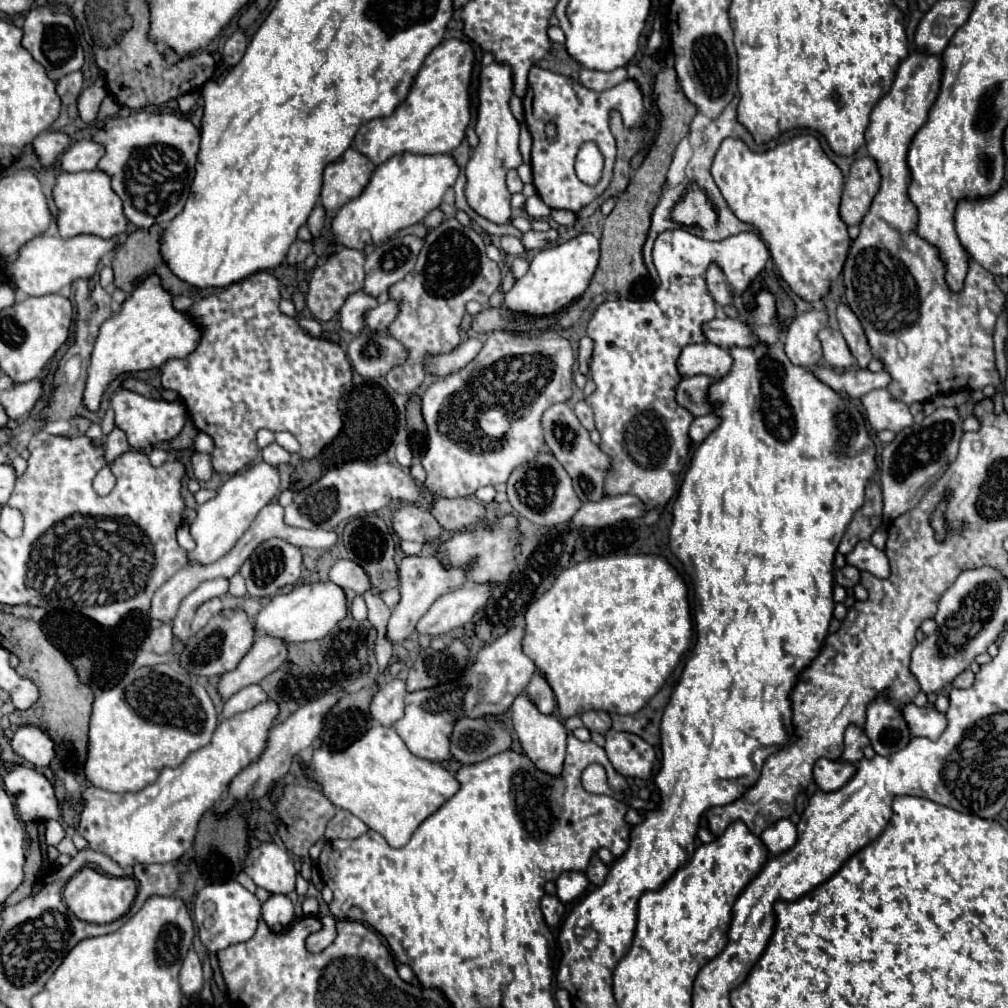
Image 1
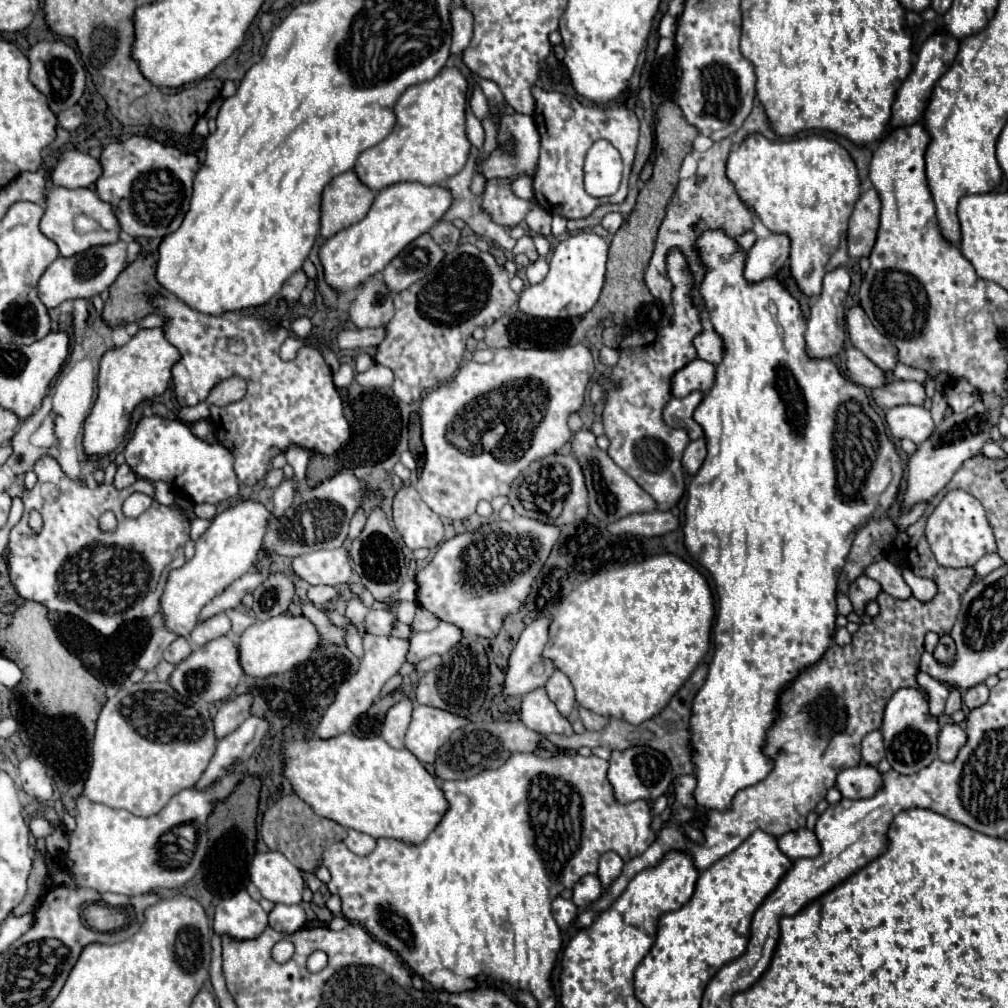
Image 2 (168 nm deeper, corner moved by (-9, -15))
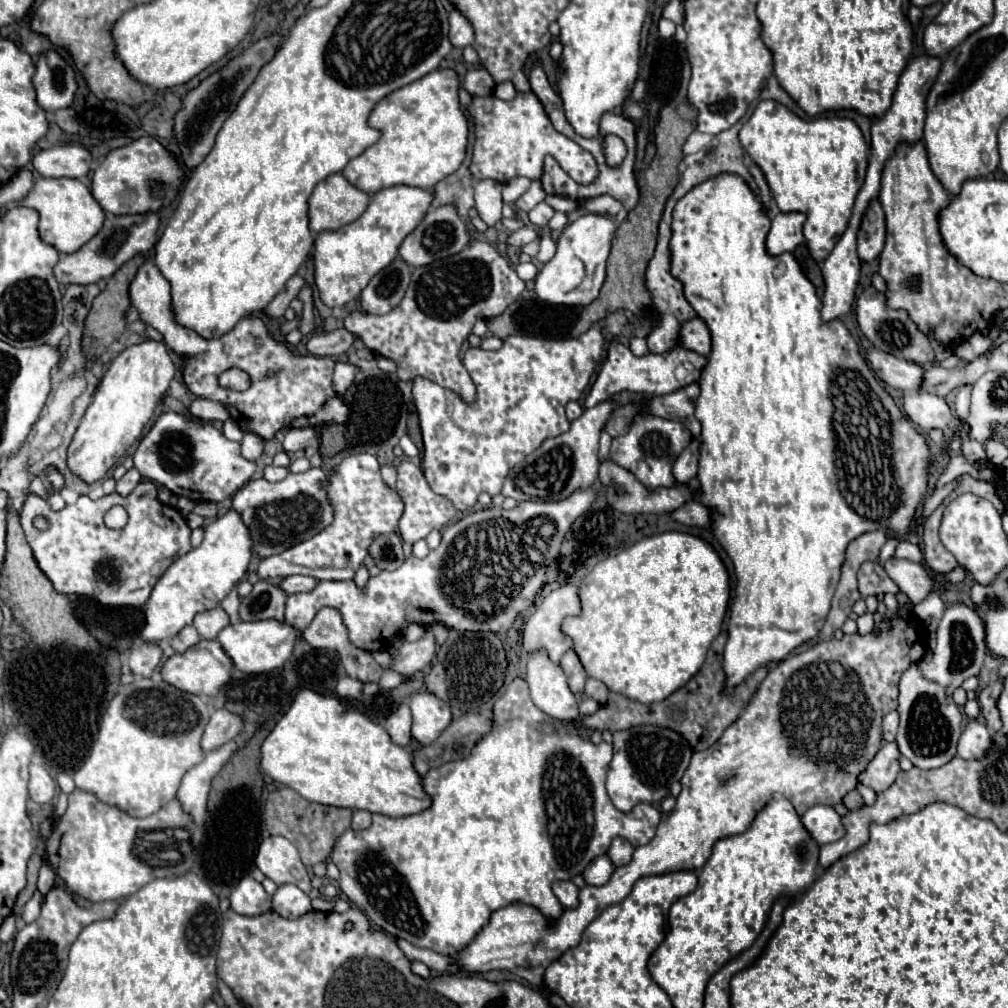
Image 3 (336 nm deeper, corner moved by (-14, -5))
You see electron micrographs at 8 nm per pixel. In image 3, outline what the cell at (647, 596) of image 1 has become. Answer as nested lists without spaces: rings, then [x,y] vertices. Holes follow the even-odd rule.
[[[664,532],[598,562],[582,580],[578,596],[582,610],[578,616],[564,618],[562,632],[574,642],[572,650],[578,654],[586,674],[604,682],[610,692],[652,704],[684,686],[704,664],[708,646],[722,630],[730,582],[722,560],[710,544],[690,534]]]

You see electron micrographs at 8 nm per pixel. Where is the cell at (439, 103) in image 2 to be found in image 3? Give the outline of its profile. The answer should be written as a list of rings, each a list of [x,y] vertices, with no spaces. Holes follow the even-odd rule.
[[[438,68],[382,98],[368,120],[382,136],[342,170],[348,182],[374,194],[396,184],[432,188],[442,178],[454,174],[460,168],[468,146],[468,120],[460,108],[458,90],[458,74],[452,68]]]

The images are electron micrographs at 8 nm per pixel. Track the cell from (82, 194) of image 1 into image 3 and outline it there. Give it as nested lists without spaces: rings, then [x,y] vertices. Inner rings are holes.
[[[38,178],[28,198],[18,204],[36,208],[40,212],[40,236],[58,252],[76,252],[88,242],[104,224],[104,210],[94,200],[90,188],[74,178]]]

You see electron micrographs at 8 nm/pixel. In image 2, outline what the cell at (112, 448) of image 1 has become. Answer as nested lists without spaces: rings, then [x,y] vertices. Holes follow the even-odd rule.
[[[121,464],[121,466],[117,468],[117,474],[115,474],[115,488],[123,490],[123,488],[131,486],[135,480],[137,480],[137,476],[131,472],[131,468],[129,468],[127,464]]]

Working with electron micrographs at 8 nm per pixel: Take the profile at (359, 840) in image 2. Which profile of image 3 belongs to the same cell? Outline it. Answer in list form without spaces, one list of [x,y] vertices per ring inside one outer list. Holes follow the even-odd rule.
[[[366,810],[354,812],[354,818],[352,818],[352,828],[354,830],[366,830],[370,824],[372,824],[372,814],[370,812],[366,812]]]

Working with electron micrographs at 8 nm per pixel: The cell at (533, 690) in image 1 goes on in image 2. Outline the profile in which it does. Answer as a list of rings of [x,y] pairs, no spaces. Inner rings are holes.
[[[555,670],[555,672],[553,672],[553,676],[547,680],[545,688],[547,688],[549,698],[557,704],[559,712],[561,712],[563,716],[569,716],[569,712],[573,710],[573,706],[577,706],[575,690],[573,690],[571,680],[569,680],[563,672]]]

